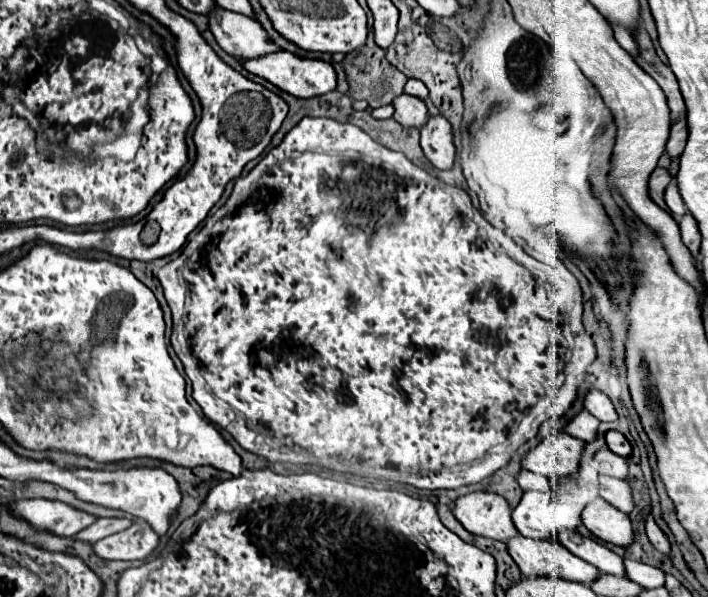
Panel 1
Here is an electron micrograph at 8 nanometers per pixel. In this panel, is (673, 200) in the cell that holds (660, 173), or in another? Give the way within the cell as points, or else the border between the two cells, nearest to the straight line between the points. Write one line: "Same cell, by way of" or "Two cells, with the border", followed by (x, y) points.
Two cells, with the border (668, 210), (668, 207), (665, 205), (664, 202), (664, 192), (665, 189), (669, 186), (669, 183), (672, 181), (672, 178)

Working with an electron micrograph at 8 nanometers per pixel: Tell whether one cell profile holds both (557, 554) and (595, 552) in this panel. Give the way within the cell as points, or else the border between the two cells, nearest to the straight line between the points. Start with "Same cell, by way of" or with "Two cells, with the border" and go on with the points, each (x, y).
Two cells, with the border (556, 538), (573, 555), (594, 565), (597, 569), (601, 570), (602, 574)

